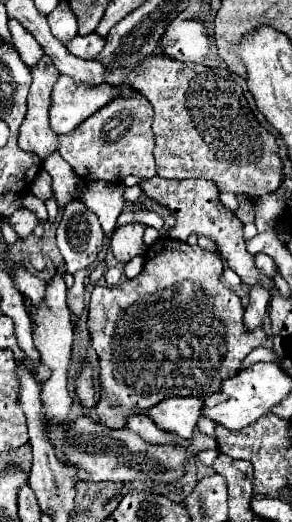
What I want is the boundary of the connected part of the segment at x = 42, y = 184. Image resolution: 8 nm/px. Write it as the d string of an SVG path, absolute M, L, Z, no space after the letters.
M41 170L37 176L35 176L35 180L31 182L31 186L29 186L29 190L37 196L37 198L41 198L41 200L47 200L49 196L51 196L51 176L45 172L45 170Z

